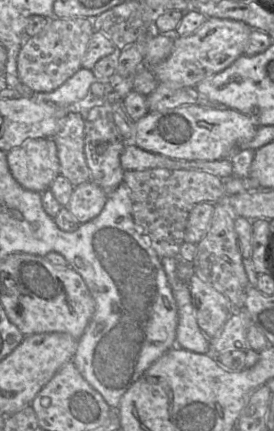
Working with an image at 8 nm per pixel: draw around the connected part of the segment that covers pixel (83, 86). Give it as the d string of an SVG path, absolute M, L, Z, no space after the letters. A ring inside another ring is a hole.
M81 67L60 87L51 92L34 92L22 83L17 82L18 96L25 96L34 101L45 101L59 107L78 107L88 105L90 86L95 81L91 69Z

